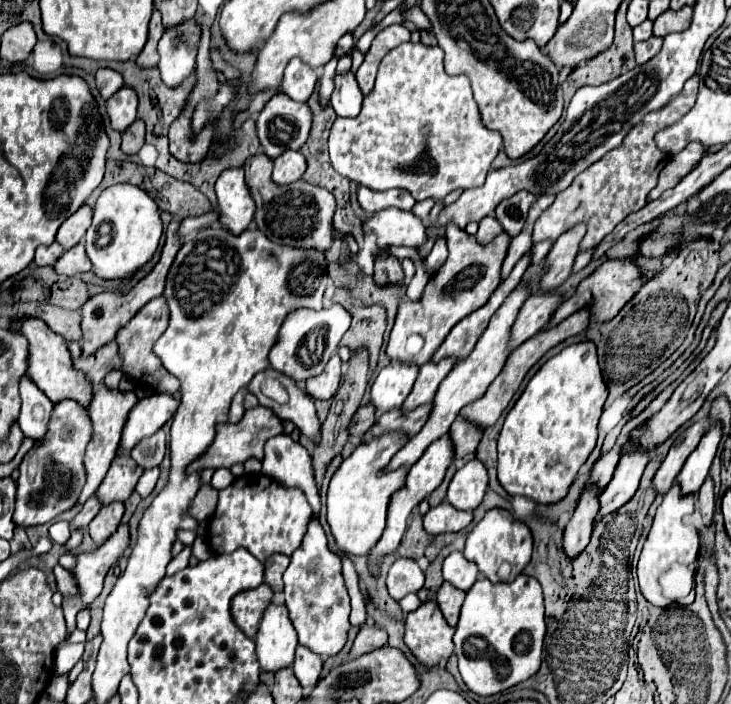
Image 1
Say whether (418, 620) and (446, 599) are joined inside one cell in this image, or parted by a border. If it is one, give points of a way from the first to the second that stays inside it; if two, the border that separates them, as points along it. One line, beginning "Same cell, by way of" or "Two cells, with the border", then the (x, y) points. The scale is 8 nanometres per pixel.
Two cells, with the border (434, 600), (447, 623), (452, 628), (456, 628)

